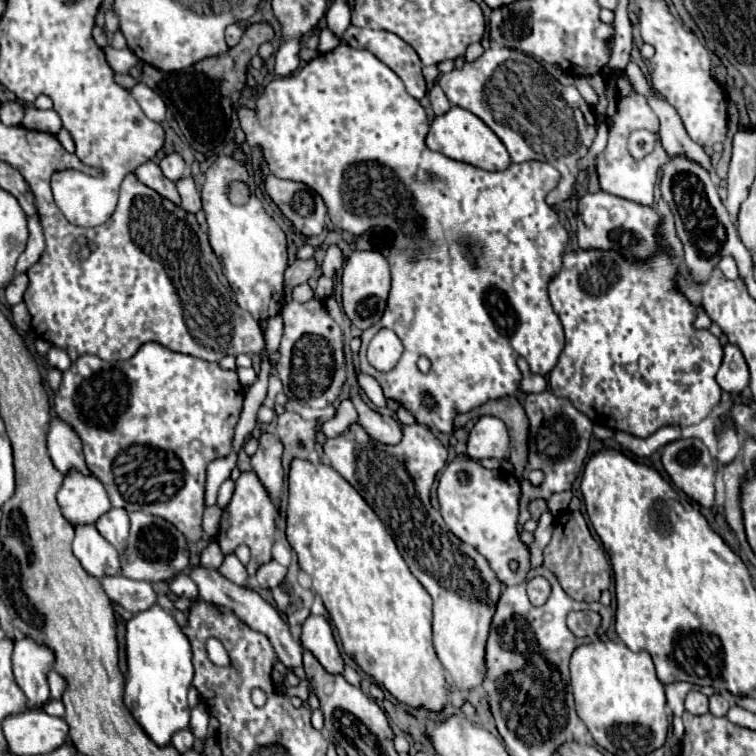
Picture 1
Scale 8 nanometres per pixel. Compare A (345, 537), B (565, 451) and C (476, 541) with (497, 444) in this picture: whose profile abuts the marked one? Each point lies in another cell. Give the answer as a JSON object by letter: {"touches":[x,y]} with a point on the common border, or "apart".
{"A":"apart","B":"apart","C":{"touches":[471,457]}}

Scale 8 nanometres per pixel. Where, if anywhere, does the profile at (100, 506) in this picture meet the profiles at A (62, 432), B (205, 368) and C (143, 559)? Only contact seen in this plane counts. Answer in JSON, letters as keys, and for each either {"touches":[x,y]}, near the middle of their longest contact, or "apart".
{"A":{"touches":[77,471]},"B":{"touches":[104,488]},"C":"apart"}

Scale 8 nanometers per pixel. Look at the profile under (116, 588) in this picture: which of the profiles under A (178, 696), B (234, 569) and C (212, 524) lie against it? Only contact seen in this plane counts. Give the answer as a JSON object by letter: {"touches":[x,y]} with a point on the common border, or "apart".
{"A":{"touches":[145,609]},"B":"apart","C":"apart"}

